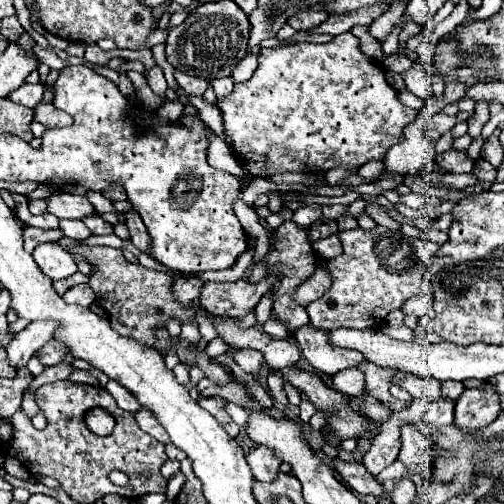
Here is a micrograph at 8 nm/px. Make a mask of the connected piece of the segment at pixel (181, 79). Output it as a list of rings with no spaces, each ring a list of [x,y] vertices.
[[[176,74],[176,82],[180,84],[180,88],[188,94],[188,96],[202,96],[208,88],[208,82],[196,76],[188,76],[188,74]]]

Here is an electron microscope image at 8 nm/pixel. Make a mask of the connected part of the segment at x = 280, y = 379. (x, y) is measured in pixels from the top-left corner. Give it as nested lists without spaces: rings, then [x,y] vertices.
[[[270,372],[268,374],[268,388],[270,388],[270,394],[274,396],[274,400],[278,404],[288,404],[288,398],[286,398],[286,392],[284,392],[284,376],[280,372]]]

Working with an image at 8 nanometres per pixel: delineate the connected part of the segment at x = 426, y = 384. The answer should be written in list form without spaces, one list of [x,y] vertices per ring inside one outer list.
[[[408,376],[402,384],[404,390],[408,390],[414,398],[428,398],[430,402],[438,402],[442,400],[442,392],[440,392],[440,382],[430,380],[430,378],[422,378],[422,376]]]

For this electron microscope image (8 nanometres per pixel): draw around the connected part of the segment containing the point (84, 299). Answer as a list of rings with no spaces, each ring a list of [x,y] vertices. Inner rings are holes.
[[[78,284],[78,286],[70,288],[70,292],[66,292],[62,296],[62,300],[66,300],[66,304],[76,304],[76,306],[86,308],[96,300],[96,296],[94,296],[94,292],[92,292],[92,288],[88,284]]]

